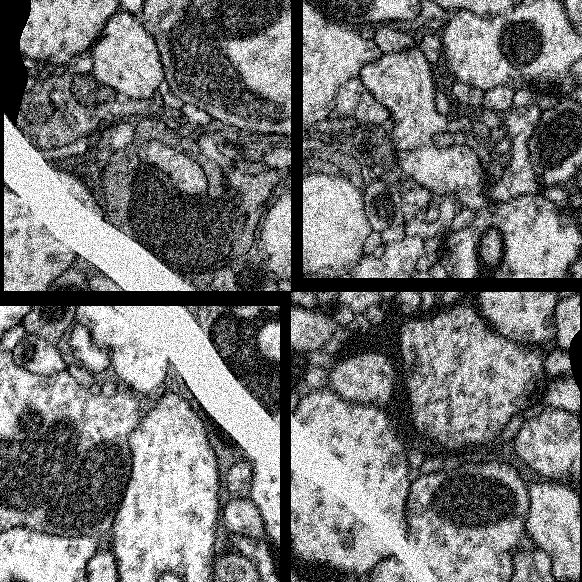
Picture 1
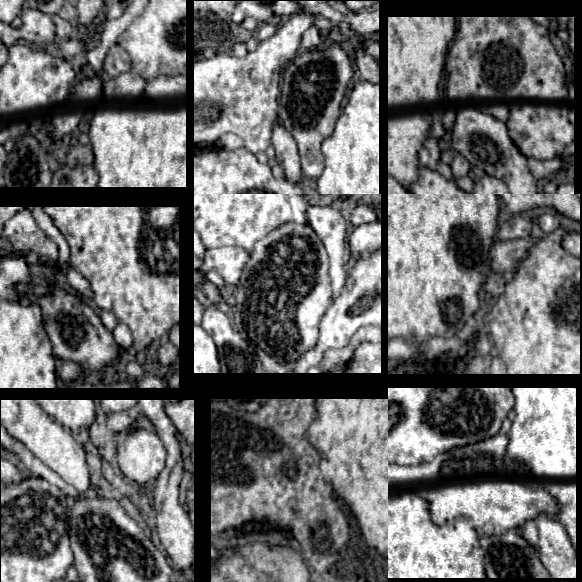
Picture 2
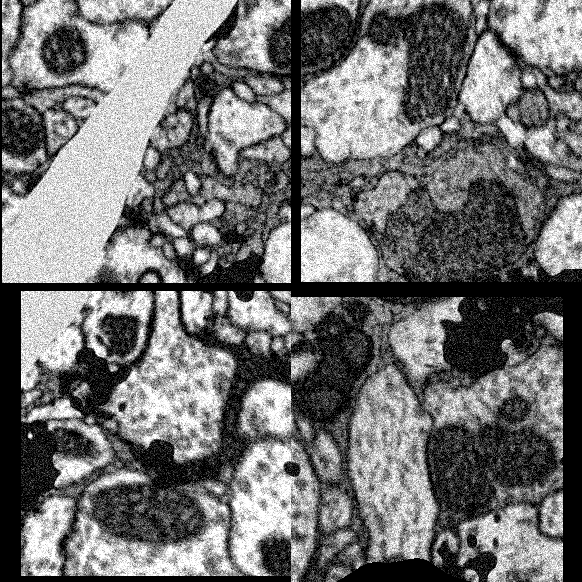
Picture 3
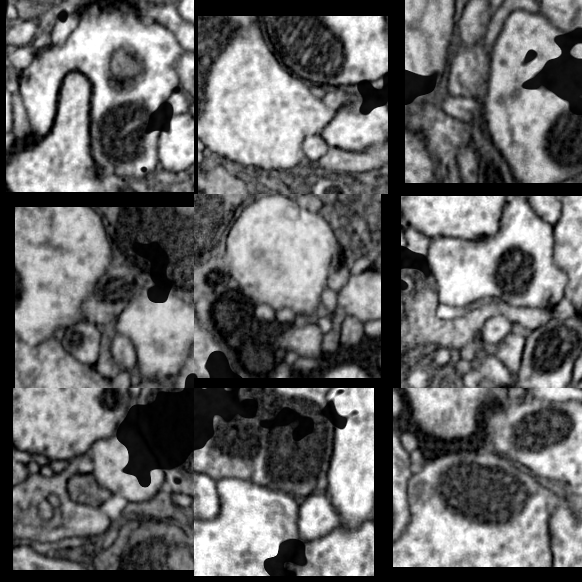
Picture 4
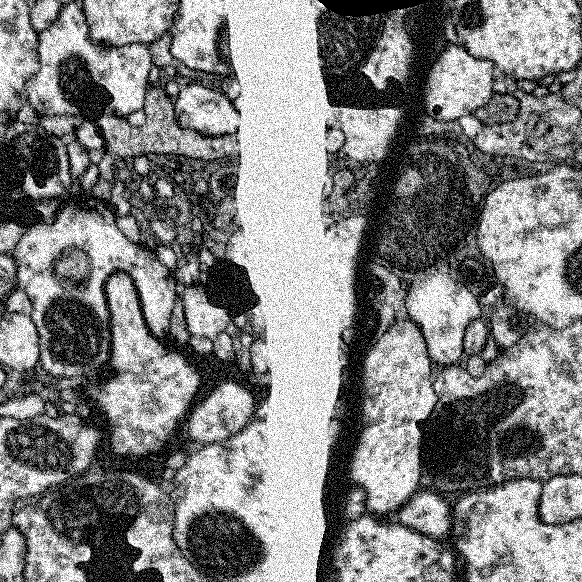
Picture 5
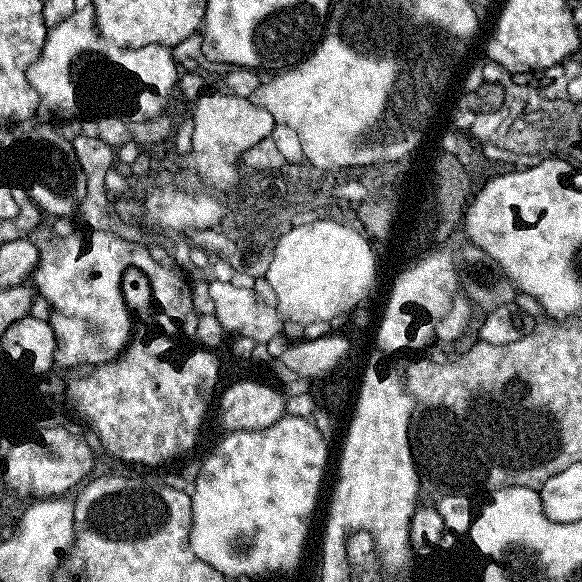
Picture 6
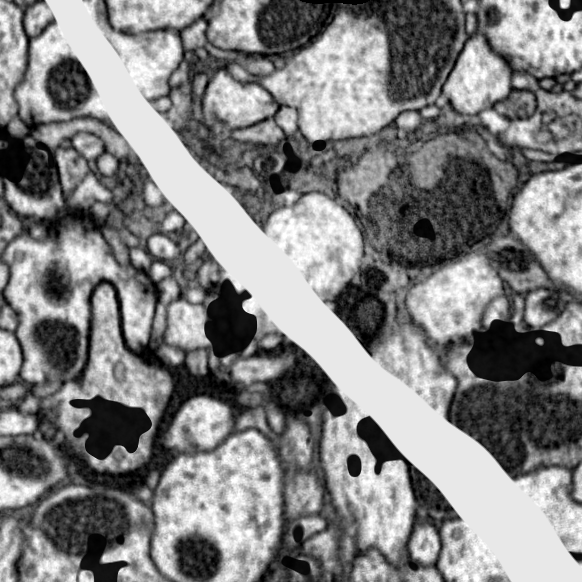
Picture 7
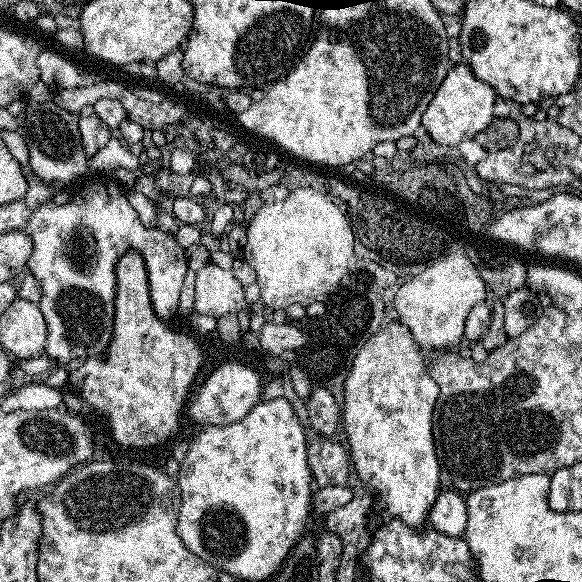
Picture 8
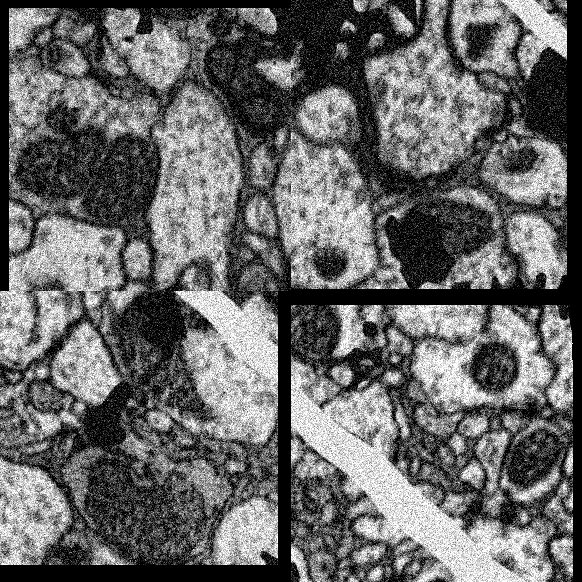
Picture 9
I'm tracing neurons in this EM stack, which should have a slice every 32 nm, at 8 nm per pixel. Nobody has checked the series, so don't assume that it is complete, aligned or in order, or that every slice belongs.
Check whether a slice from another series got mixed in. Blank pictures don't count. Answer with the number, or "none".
2

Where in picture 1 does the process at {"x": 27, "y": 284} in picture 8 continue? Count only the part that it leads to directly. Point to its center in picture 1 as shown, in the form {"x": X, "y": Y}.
{"x": 580, "y": 273}

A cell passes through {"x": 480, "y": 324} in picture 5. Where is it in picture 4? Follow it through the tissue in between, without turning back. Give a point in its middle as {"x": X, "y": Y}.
{"x": 122, "y": 353}

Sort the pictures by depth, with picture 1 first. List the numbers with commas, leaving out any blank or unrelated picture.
1, 6, 9, 3, 7, 8, 4, 5

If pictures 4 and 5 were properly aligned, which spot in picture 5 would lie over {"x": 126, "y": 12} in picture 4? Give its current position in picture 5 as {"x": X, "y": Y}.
{"x": 70, "y": 211}

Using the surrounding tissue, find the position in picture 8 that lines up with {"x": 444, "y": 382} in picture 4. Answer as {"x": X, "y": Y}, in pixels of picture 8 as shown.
{"x": 159, "y": 165}

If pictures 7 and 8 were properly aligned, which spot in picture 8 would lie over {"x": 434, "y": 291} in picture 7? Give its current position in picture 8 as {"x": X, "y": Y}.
{"x": 420, "y": 293}

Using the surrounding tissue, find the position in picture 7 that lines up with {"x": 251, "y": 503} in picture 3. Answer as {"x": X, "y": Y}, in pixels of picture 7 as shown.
{"x": 172, "y": 507}

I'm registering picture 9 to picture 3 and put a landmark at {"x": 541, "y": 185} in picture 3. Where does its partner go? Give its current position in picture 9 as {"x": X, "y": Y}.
{"x": 60, "y": 457}

